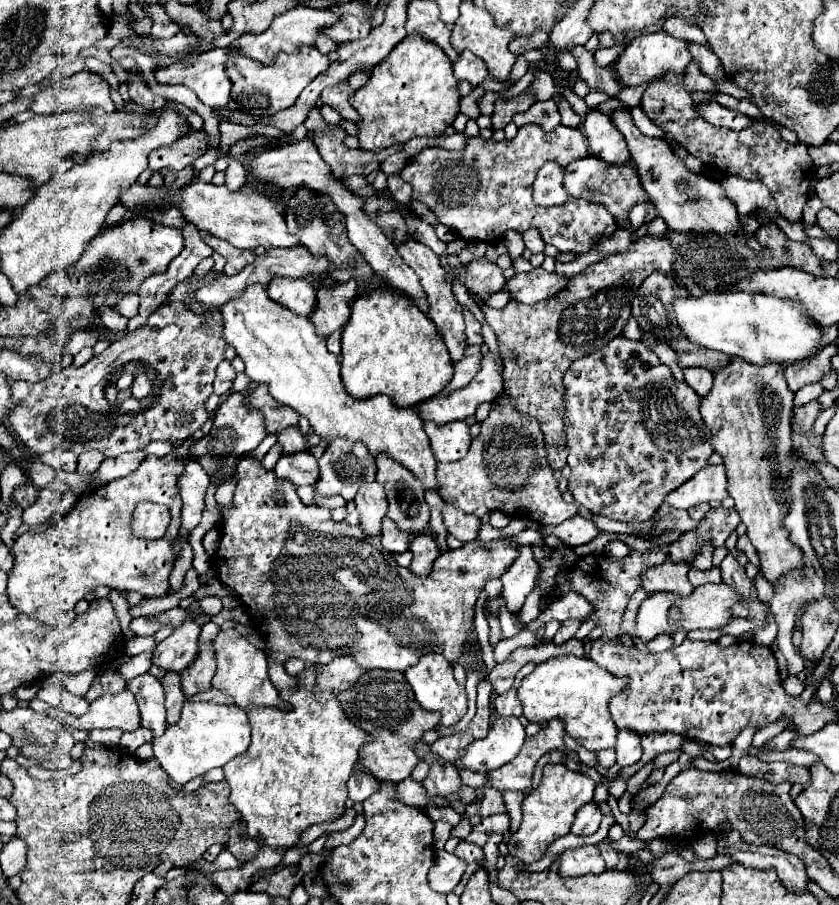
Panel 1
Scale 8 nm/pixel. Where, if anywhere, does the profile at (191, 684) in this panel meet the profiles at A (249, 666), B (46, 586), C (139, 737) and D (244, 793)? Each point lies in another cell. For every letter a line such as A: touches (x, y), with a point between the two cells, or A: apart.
A: touches (214, 657)
B: apart
C: apart
D: apart

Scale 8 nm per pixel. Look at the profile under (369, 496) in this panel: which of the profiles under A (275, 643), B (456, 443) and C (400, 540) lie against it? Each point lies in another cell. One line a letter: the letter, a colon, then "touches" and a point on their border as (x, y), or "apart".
A: touches (366, 533)
B: apart
C: touches (380, 526)

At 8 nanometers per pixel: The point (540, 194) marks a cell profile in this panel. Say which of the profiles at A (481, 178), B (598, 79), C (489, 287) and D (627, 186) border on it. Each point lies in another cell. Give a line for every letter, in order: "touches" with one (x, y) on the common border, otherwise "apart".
A: touches (533, 182)
B: apart
C: apart
D: touches (563, 184)

